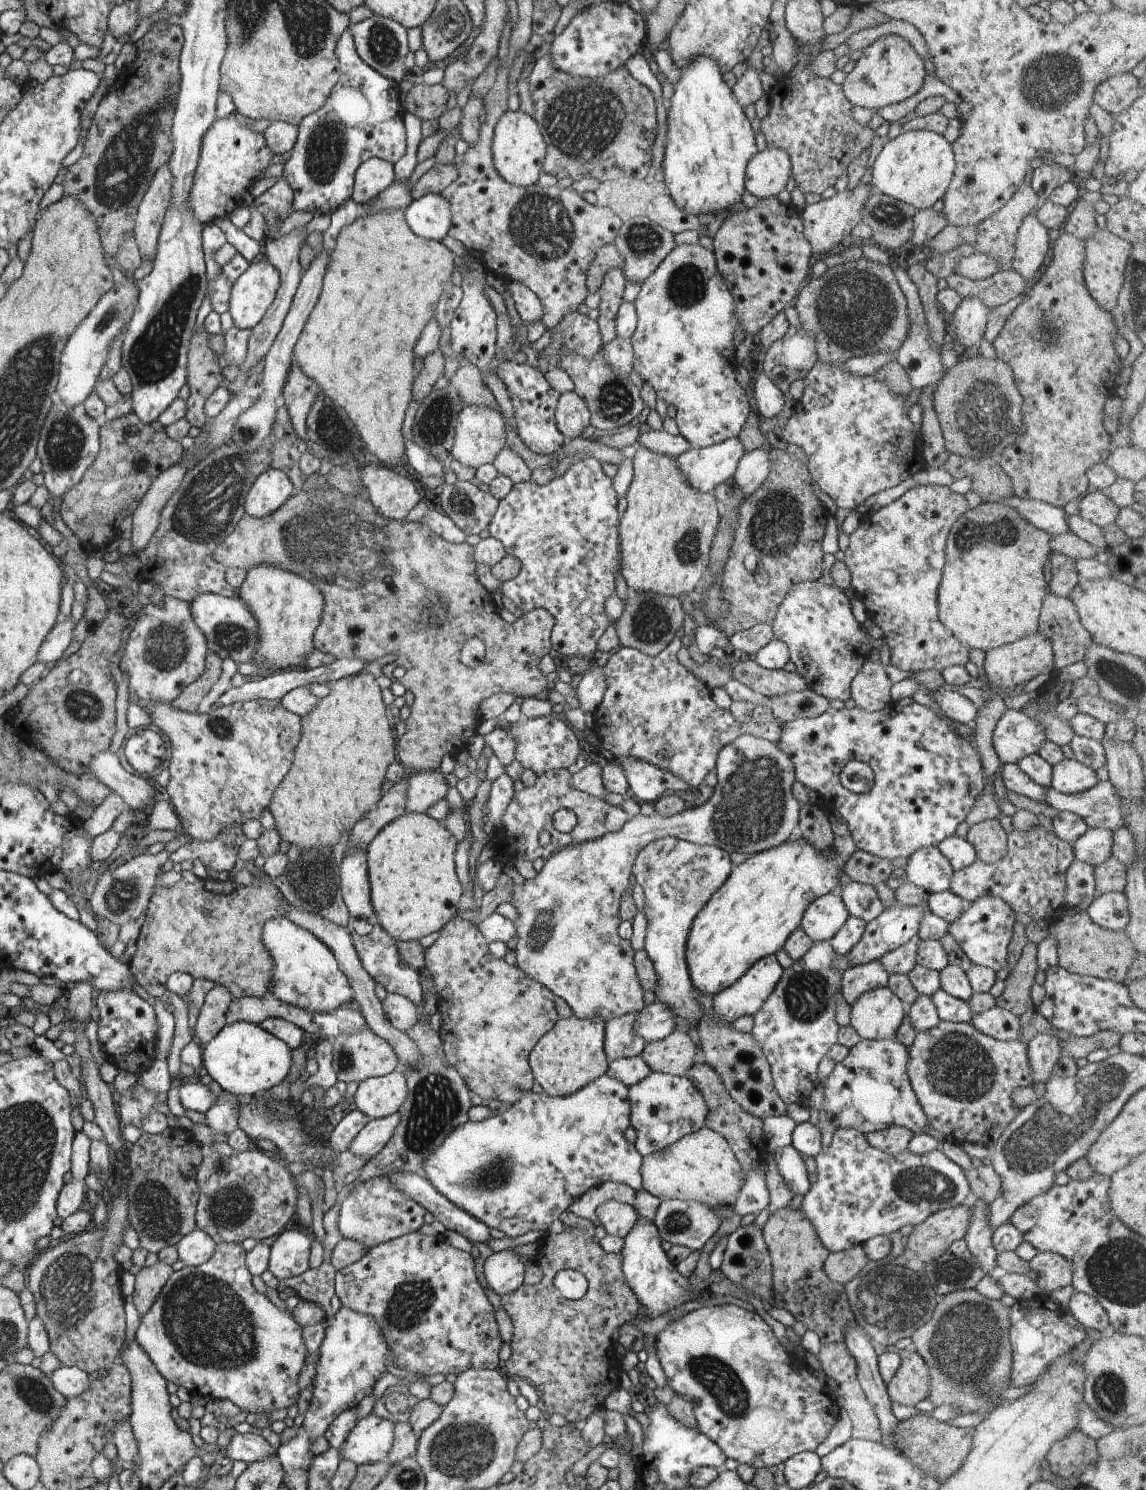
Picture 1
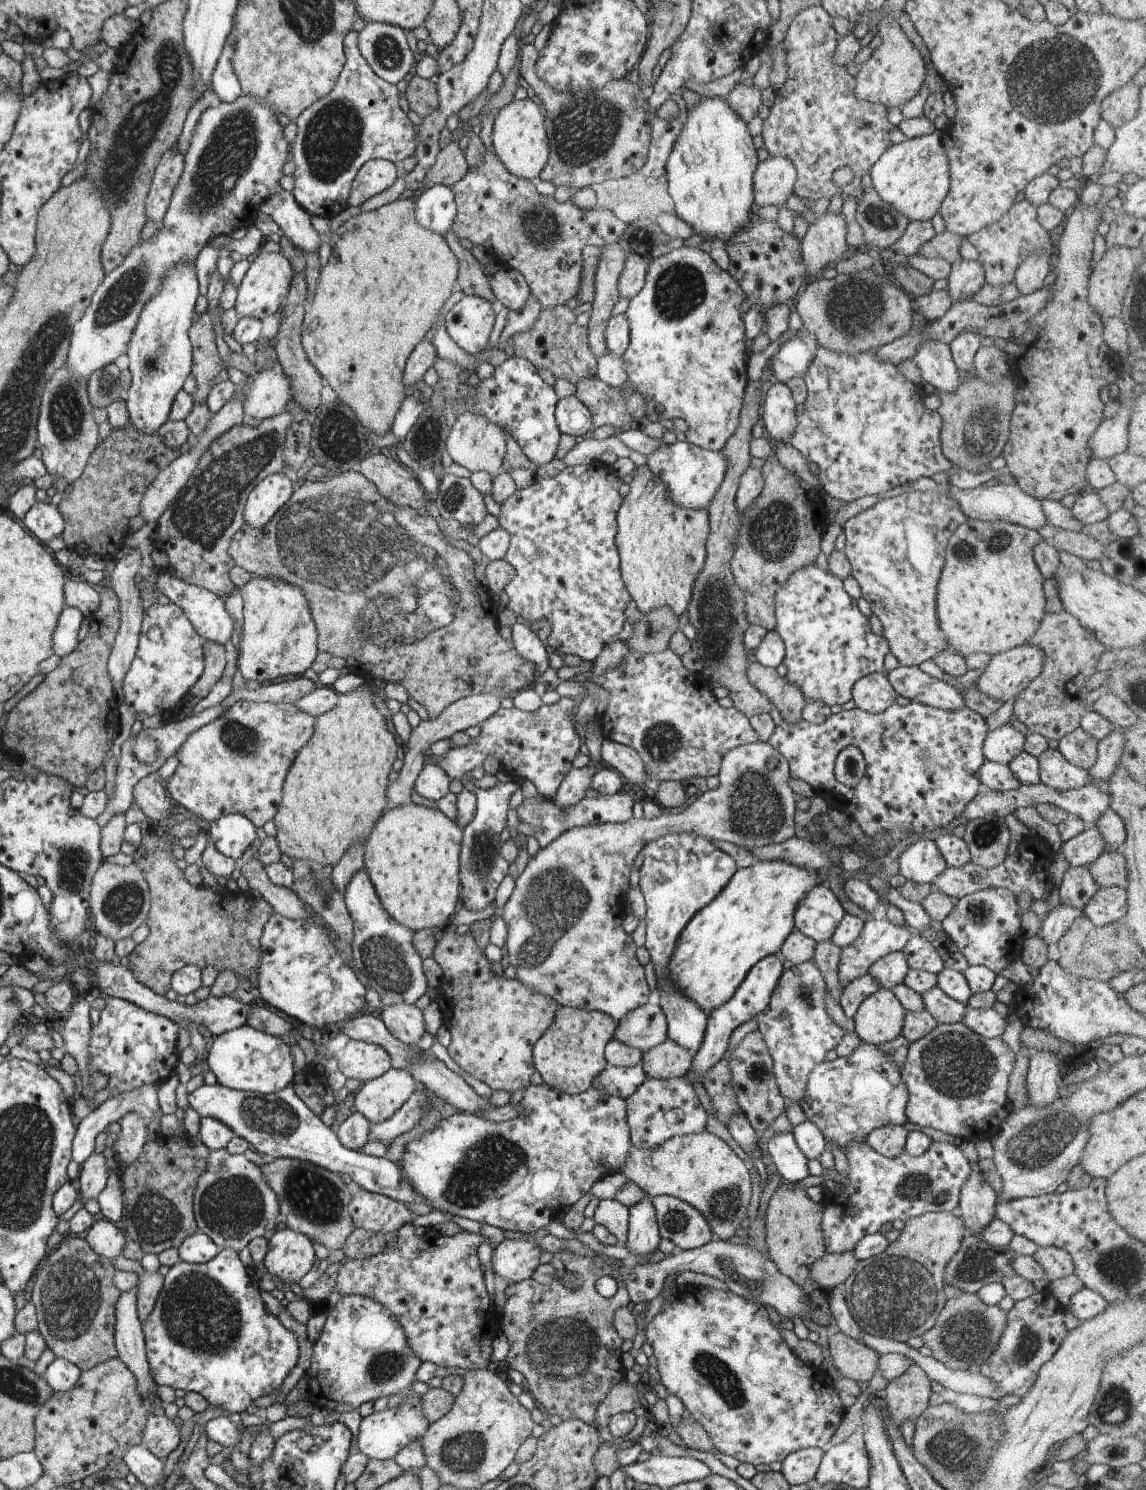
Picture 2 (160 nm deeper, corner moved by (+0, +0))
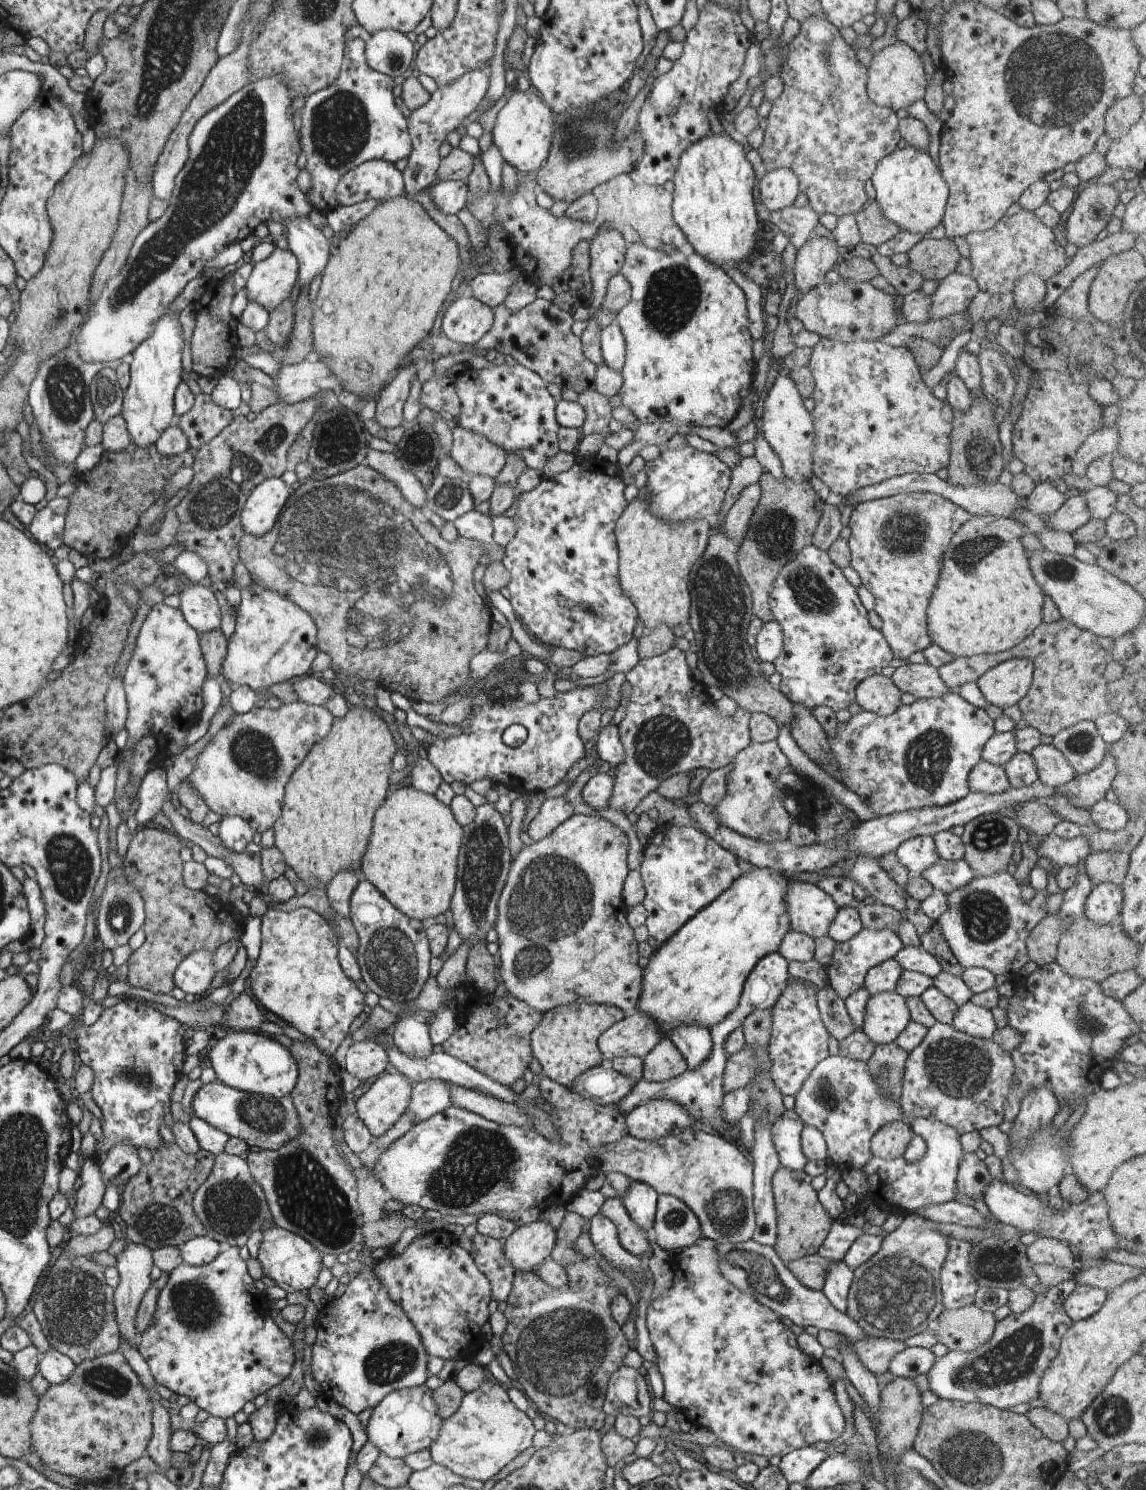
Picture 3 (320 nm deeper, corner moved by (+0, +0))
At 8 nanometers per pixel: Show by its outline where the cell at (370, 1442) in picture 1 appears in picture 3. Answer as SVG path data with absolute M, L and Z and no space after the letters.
M425 1384L417 1387L398 1389L387 1394L374 1408L366 1433L381 1453L390 1458L404 1459L410 1453L429 1448L437 1439L443 1418L433 1397L434 1390Z

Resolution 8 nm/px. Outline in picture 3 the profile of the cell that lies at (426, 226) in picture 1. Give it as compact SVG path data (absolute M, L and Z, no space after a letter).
M463 180L437 181L430 190L439 211L447 215L457 215L468 203L470 194L467 181Z

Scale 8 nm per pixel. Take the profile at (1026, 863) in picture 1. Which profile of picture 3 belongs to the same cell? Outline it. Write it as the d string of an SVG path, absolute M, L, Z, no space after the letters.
M939 858L931 867L922 871L921 875L935 890L940 890L948 896L953 890L970 882L973 872L963 858L955 861Z

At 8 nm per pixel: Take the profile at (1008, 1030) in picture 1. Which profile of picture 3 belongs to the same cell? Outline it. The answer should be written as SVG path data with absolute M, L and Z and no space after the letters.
M971 1000L958 1007L951 1024L957 1031L982 1040L990 1040L997 1029L992 1011Z

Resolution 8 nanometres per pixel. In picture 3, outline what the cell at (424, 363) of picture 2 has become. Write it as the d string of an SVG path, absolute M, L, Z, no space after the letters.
M414 362L402 366L393 374L388 384L381 388L373 419L382 428L394 428L404 423L402 407L410 392L410 381L420 367L422 366L416 366Z

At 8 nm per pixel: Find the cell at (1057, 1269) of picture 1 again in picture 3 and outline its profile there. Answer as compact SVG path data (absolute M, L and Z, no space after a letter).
M1038 1237L1027 1246L1026 1254L1034 1265L1054 1265L1069 1269L1079 1268L1070 1245L1055 1238Z

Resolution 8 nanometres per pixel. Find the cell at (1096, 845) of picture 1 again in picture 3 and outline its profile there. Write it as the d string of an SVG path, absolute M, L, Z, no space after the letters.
M1055 834L1049 835L1039 844L1037 854L1050 858L1054 866L1077 865L1092 853L1085 837L1063 839Z

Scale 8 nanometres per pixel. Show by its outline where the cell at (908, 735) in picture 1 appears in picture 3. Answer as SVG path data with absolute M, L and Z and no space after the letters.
M949 690L941 697L901 704L888 716L860 712L849 722L839 724L836 732L827 735L827 742L828 752L839 768L839 781L865 800L876 816L881 817L910 809L939 807L964 798L971 791L970 771L980 762L984 745L994 733L995 720L984 709L970 704L957 690Z

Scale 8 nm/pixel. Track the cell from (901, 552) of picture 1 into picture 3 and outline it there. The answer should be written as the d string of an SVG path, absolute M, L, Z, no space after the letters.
M927 492L904 493L858 503L849 521L851 534L848 541L851 561L865 586L875 596L876 614L883 620L880 632L892 649L893 656L909 662L918 650L924 650L933 642L928 634L927 608L936 588L943 556L952 537L973 516L961 506L943 496Z

